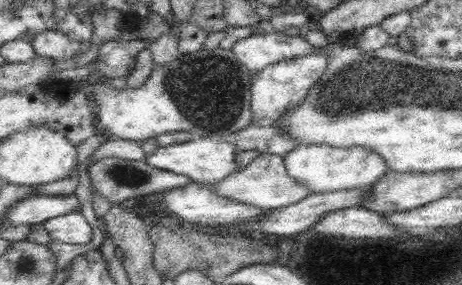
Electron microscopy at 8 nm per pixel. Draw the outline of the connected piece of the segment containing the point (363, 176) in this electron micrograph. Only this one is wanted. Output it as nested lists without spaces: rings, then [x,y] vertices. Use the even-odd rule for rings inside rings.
[[[298,145],[283,155],[288,175],[312,194],[371,187],[389,169],[386,162],[367,147],[334,147],[333,145]]]

